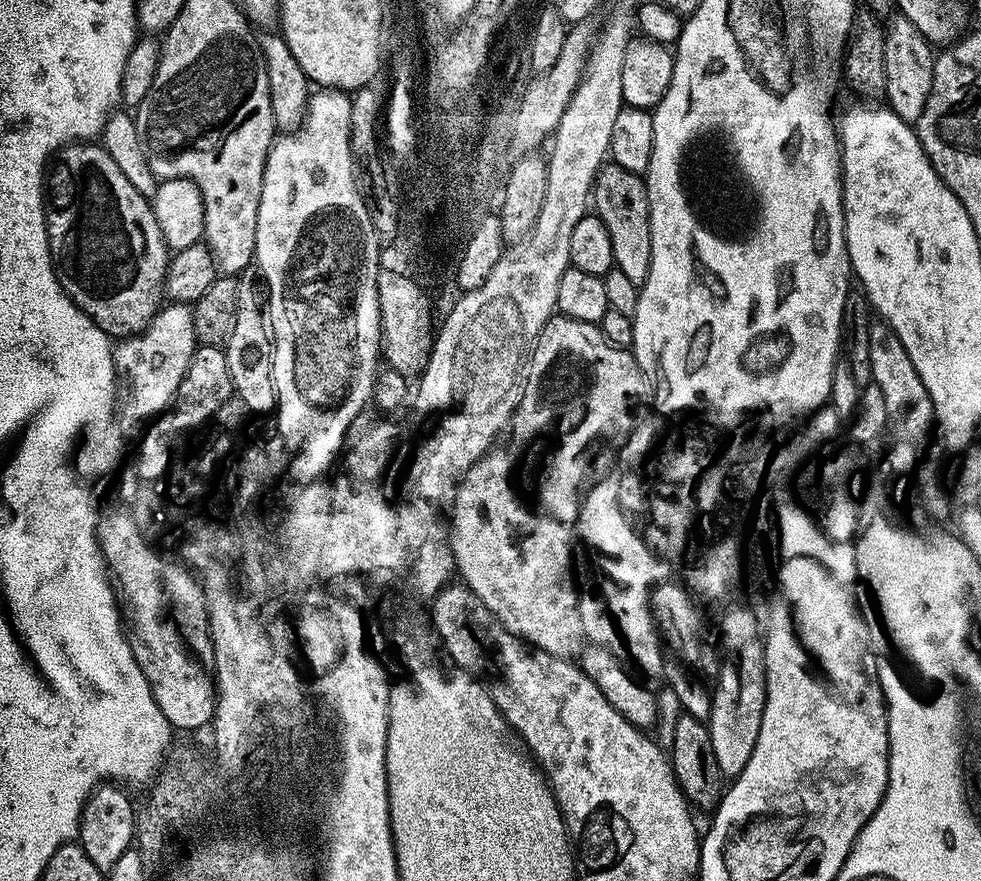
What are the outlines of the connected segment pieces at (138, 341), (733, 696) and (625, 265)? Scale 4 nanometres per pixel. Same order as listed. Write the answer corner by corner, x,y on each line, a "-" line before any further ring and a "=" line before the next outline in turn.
165,303
140,335
121,339
112,349
112,361
116,364
123,399
124,396
128,399
129,414
144,420
158,415
164,407
167,409
176,399
178,386
197,347
192,308
187,303
=
728,664
716,684
716,689
712,688
710,692
712,708
709,710
706,725
718,770
724,778
734,778
742,774
742,770
746,770
746,762
750,762
750,754
754,754
754,742
758,738
760,729
760,716
764,712
763,703
757,700
756,704
754,697
740,696
743,688
743,678
736,673
734,665
=
605,163
596,175
592,189
592,206
595,215
606,226
610,236
611,252
615,267
640,286
648,275
651,258
649,242
649,204
645,179
617,164

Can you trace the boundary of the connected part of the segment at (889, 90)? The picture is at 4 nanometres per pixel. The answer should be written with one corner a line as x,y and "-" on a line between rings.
902,15
891,17
884,33
884,57
886,58
886,97
887,107
907,124
915,125
916,120
926,110
926,98
932,89
932,62
934,48
928,39

